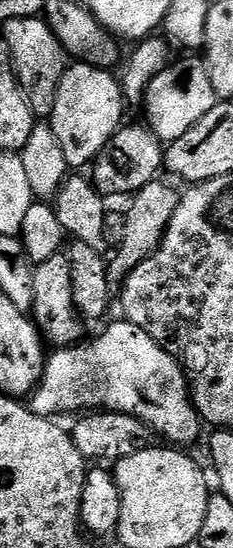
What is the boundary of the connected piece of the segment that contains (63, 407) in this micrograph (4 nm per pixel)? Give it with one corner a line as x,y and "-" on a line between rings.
118,319
102,337
87,341
72,347
58,348
53,351
55,353
48,354
41,384
31,394
31,408
34,413
50,419
56,418
58,416
56,413
76,414
78,411
126,413
138,417
154,434
162,433
169,440
166,442
170,446
189,447
185,445
200,439
203,422
201,414
193,405
191,385
185,370
176,357
172,357
158,341
151,339
147,331
143,331
143,327

